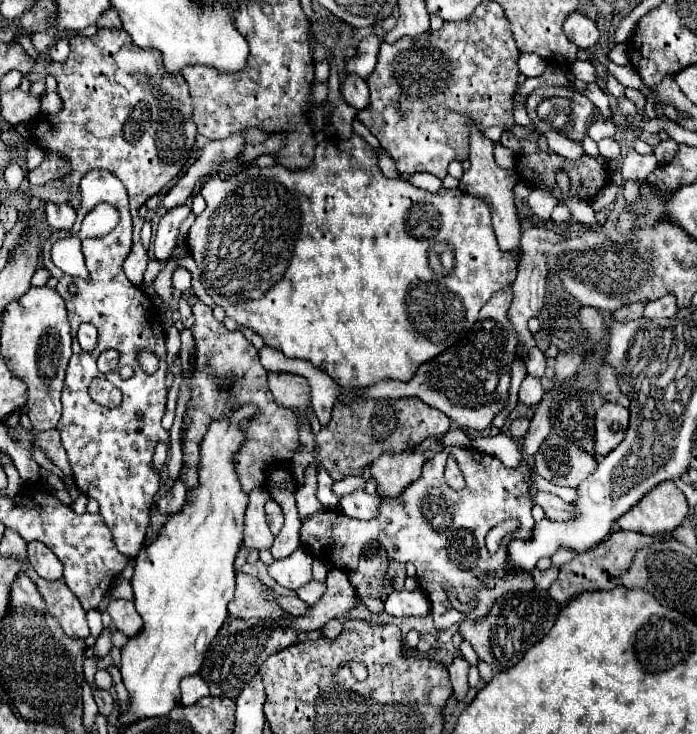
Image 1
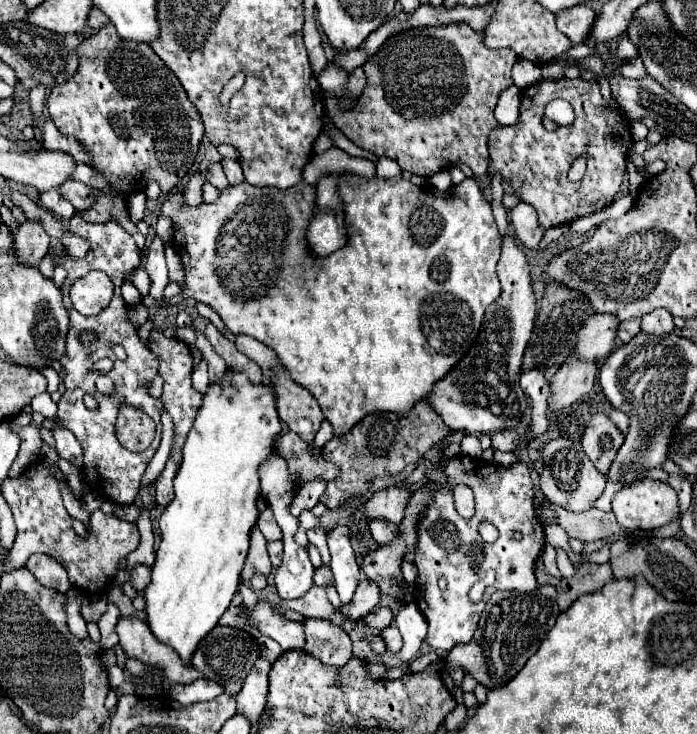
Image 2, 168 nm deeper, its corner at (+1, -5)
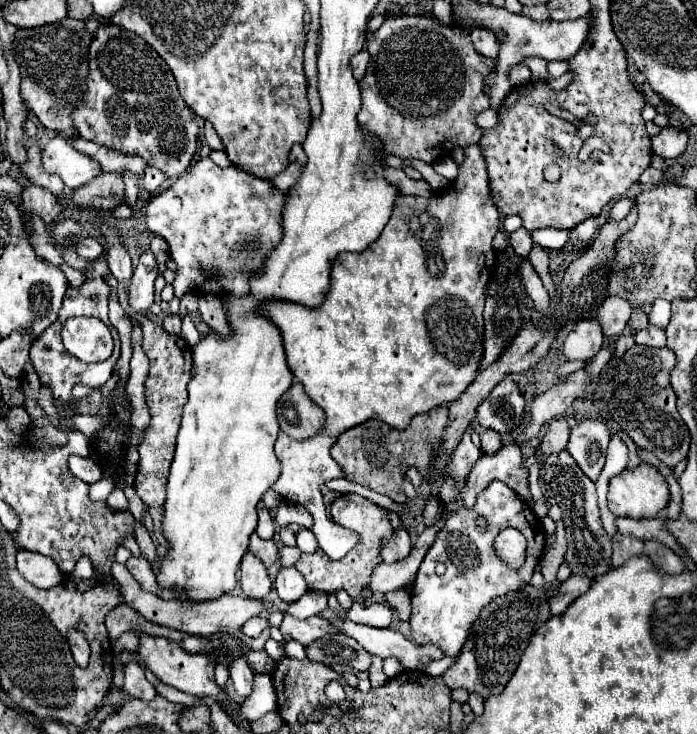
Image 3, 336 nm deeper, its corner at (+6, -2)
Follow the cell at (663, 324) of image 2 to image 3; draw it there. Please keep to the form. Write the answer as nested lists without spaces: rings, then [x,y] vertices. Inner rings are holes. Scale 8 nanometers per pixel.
[[[649,326],[647,330],[641,330],[635,334],[635,344],[641,346],[651,346],[651,348],[665,348],[665,330],[657,326]]]

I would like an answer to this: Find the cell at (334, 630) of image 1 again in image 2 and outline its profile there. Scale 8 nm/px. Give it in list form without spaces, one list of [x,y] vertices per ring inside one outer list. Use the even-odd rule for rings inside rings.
[[[304,619],[306,647],[304,651],[318,657],[326,665],[344,667],[352,657],[352,641],[344,629],[322,619]]]

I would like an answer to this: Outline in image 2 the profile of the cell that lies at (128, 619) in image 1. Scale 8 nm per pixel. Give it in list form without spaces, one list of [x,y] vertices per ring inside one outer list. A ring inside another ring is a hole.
[[[120,617],[116,623],[116,633],[120,637],[120,647],[124,649],[124,653],[128,657],[140,659],[146,665],[158,665],[162,667],[166,673],[166,679],[174,685],[174,683],[190,683],[198,677],[202,677],[194,667],[186,667],[182,665],[178,653],[160,643],[150,627],[138,619],[138,617]]]

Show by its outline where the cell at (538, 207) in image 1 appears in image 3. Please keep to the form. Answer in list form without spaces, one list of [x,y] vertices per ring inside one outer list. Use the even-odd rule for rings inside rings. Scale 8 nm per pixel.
[[[525,228],[515,230],[513,234],[509,234],[509,246],[513,248],[513,252],[515,252],[517,256],[527,258],[527,254],[531,252],[531,246],[533,246],[531,234],[529,234]]]

